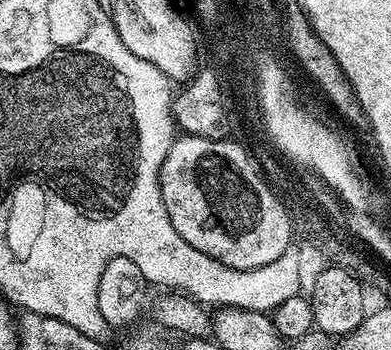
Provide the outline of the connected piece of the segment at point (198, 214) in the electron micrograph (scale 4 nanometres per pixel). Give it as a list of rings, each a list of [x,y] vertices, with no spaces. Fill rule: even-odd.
[[[184,134],[182,137],[176,138],[159,170],[161,197],[165,201],[165,213],[169,213],[169,221],[173,221],[173,229],[177,229],[177,233],[181,233],[181,237],[185,237],[185,241],[189,241],[189,245],[193,249],[201,249],[201,253],[205,253],[233,269],[252,271],[265,265],[265,247],[245,247],[245,237],[241,237],[241,239],[229,237],[229,227],[225,229],[223,223],[215,219],[215,215],[213,215],[213,219],[209,219],[209,215],[211,215],[209,197],[211,197],[213,187],[219,187],[219,181],[225,185],[231,181],[231,169],[225,167],[225,163],[231,163],[231,149],[235,149],[235,147],[215,143],[196,135]]]

